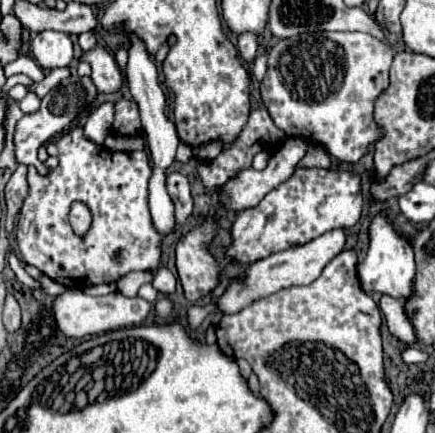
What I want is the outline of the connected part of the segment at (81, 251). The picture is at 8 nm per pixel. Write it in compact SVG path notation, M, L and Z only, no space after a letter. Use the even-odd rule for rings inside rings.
M75 127L71 129L67 135L63 135L59 141L57 141L57 147L59 147L59 165L49 171L49 175L39 175L37 169L31 165L29 167L29 175L27 175L27 181L29 181L29 197L25 199L23 207L21 207L21 213L19 213L19 223L17 223L17 245L19 245L19 251L21 251L21 259L27 263L27 265L35 265L37 269L41 269L47 277L51 277L53 281L65 285L65 287L79 287L79 289L85 289L87 285L99 285L99 283L113 283L117 281L119 277L131 273L131 271L157 271L159 265L161 265L161 243L165 239L165 235L161 235L155 227L153 227L153 221L149 219L149 177L151 177L151 163L149 163L149 157L145 151L131 151L131 153L115 153L115 151L109 151L105 149L103 145L97 145L93 141L89 141L85 135L83 135L83 127ZM73 201L83 201L89 205L91 213L93 213L93 225L89 229L89 233L85 237L77 237L73 235L73 229L69 225L69 207ZM119 253L119 259L115 259L113 255Z

